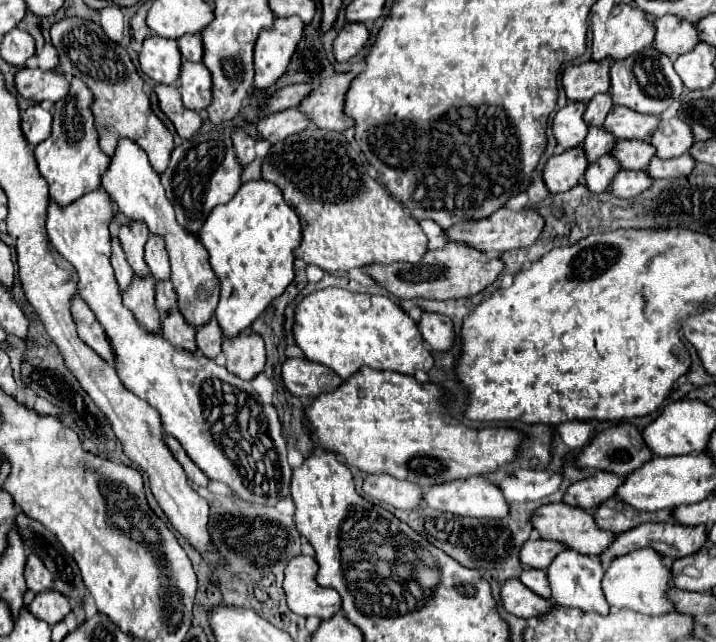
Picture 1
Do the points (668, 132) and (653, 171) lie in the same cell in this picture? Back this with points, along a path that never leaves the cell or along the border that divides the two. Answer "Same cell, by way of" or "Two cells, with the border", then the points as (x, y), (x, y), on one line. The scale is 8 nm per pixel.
Two cells, with the border (656, 156), (661, 157), (662, 159), (671, 159), (672, 157), (679, 157), (680, 155), (689, 152)

